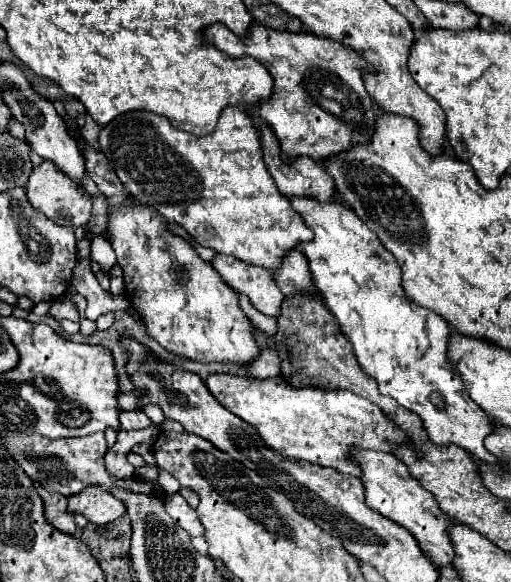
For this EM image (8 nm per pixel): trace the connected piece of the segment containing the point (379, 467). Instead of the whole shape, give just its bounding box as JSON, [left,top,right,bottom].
[351,448,453,566]

